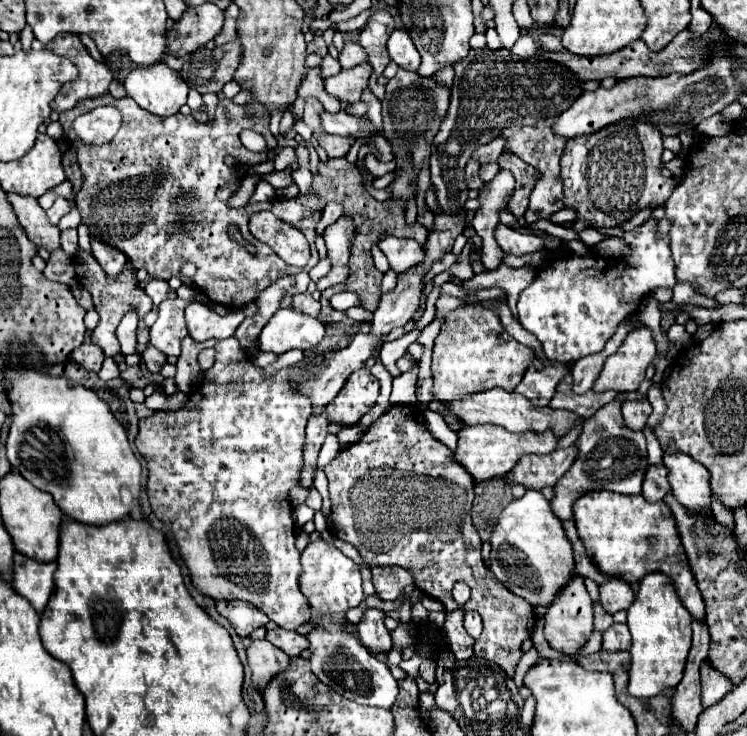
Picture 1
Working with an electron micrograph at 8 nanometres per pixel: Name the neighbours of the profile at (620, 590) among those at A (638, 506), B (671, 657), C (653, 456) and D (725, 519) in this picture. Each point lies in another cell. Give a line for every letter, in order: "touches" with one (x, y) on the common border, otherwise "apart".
A: touches (620, 579)
B: touches (631, 603)
C: apart
D: apart

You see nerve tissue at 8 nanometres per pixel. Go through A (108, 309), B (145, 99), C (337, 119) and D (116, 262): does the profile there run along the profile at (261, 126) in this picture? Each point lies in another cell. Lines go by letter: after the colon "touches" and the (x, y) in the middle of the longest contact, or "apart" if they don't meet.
A: touches (132, 265)
B: touches (150, 111)
C: apart
D: touches (111, 245)

